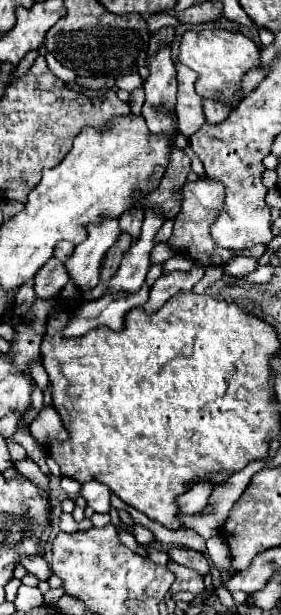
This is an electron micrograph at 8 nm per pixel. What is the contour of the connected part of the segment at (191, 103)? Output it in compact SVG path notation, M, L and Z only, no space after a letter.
M174 60L176 72L178 72L178 102L176 102L176 118L178 118L178 130L186 138L194 134L204 124L202 114L202 98L194 90L196 74L188 66L182 66Z

